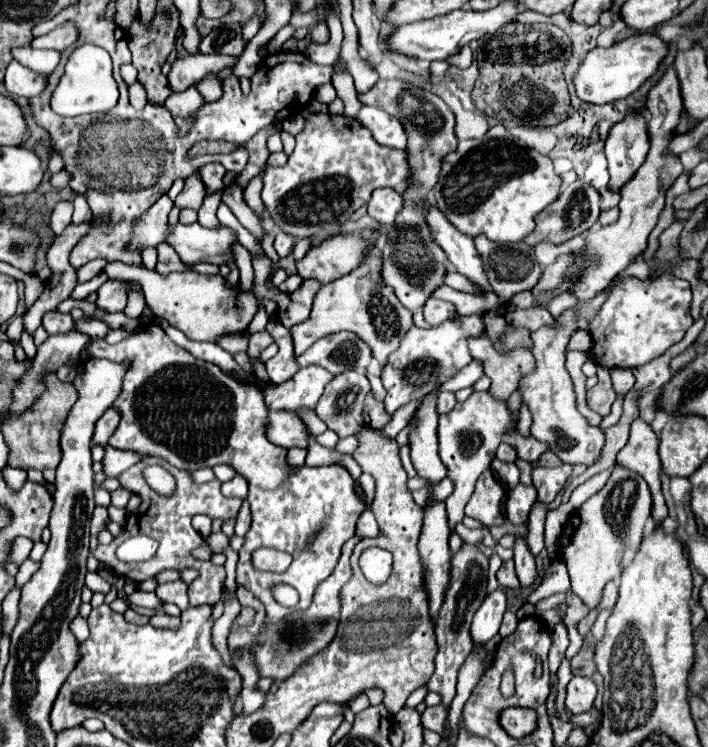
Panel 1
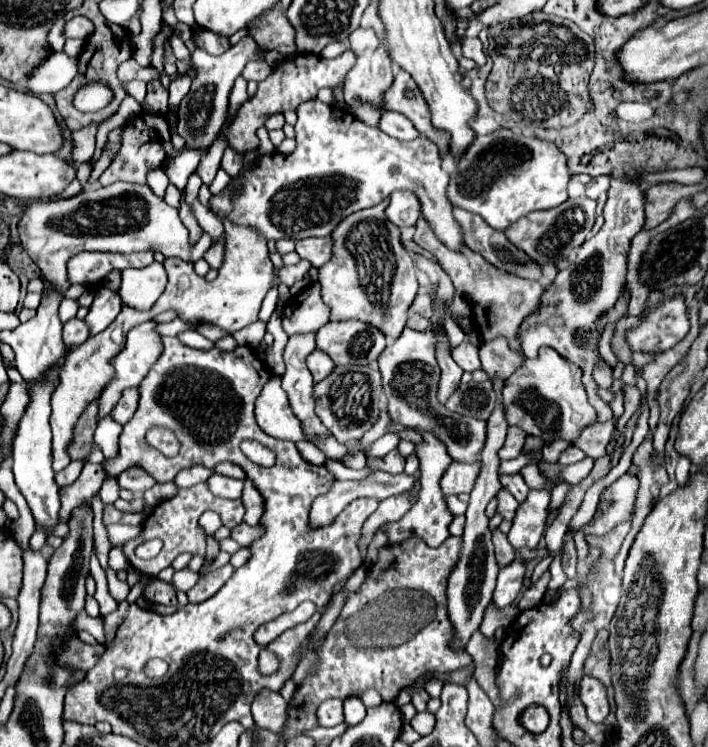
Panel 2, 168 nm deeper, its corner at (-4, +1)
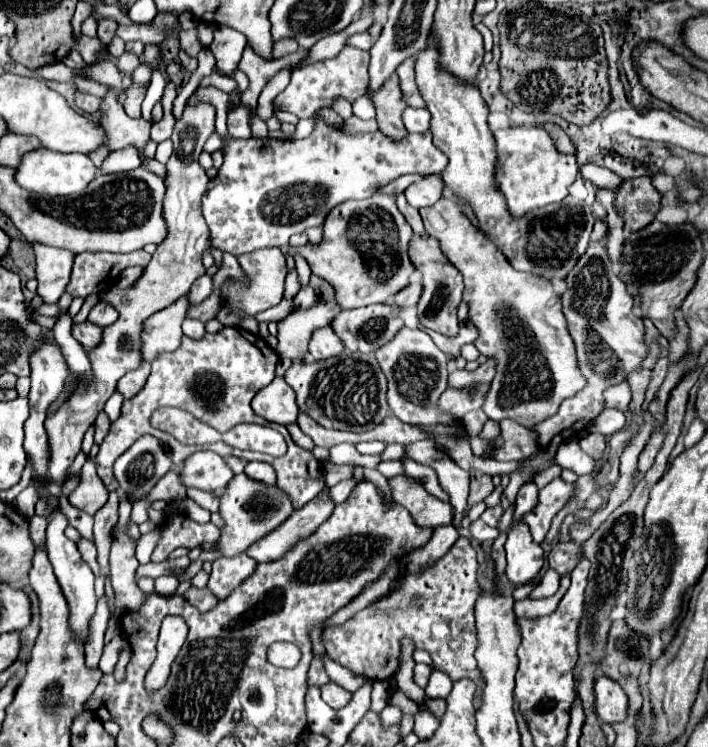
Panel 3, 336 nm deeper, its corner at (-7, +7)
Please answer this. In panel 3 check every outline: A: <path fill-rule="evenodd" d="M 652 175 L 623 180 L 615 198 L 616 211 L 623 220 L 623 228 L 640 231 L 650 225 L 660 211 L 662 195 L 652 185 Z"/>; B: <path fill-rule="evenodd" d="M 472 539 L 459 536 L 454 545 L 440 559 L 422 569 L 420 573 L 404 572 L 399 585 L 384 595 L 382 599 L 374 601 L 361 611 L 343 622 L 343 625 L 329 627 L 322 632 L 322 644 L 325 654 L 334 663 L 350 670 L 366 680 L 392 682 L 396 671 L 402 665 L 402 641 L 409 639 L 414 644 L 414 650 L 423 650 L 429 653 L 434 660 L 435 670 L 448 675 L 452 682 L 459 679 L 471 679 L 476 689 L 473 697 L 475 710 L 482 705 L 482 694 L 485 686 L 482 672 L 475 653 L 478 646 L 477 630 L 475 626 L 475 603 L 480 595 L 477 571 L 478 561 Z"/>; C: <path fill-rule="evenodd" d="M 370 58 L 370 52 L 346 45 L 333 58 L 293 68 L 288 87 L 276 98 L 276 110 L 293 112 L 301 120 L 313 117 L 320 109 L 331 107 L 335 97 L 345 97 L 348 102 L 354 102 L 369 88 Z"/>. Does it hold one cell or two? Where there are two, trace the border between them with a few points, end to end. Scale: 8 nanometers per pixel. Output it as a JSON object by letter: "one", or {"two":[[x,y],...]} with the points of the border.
{"A":"one","B":"one","C":"one"}

